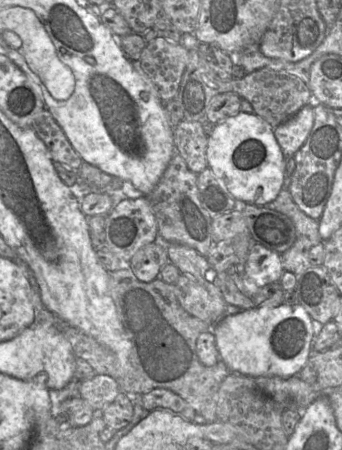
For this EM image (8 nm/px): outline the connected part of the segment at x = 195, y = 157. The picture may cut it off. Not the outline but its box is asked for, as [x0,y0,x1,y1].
[173,121,208,174]

